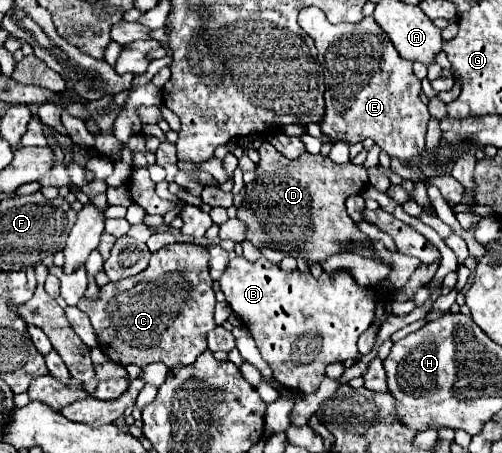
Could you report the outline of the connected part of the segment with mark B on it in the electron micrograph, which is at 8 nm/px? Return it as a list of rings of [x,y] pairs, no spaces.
[[[244,257],[232,259],[220,285],[228,305],[254,337],[262,359],[272,367],[276,381],[298,395],[318,391],[326,365],[360,359],[356,341],[374,321],[376,301],[386,299],[382,291],[360,287],[346,271],[312,277],[310,271],[282,271],[264,257],[254,263]]]

